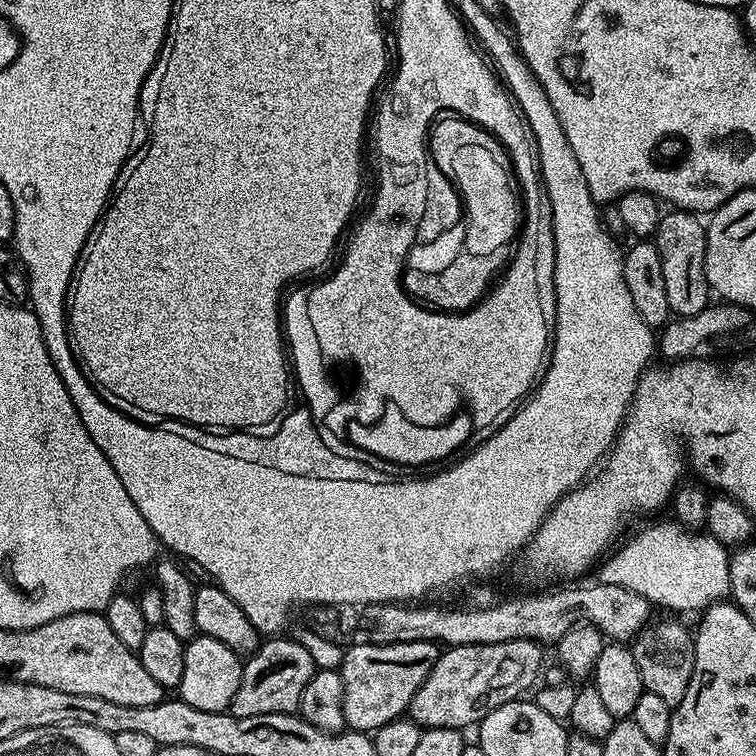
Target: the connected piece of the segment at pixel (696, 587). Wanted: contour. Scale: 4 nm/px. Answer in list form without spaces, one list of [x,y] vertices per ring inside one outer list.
[[[668,520],[634,533],[628,541],[625,539],[619,545],[620,552],[613,551],[599,565],[599,583],[630,590],[646,597],[651,605],[661,604],[662,607],[669,608],[672,611],[669,613],[672,614],[699,613],[709,604],[727,601],[732,590],[728,569],[729,549],[712,535],[693,534],[679,523]]]

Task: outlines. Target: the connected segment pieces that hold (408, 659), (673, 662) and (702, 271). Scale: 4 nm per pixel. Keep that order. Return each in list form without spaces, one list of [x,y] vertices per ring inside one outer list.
[[[398,642],[390,646],[354,646],[343,653],[344,661],[338,664],[342,678],[342,714],[344,723],[353,732],[375,734],[391,720],[399,720],[407,713],[414,694],[418,694],[418,686],[426,682],[430,670],[434,670],[434,662],[440,657],[441,649],[430,642]]]
[[[668,618],[672,620],[660,620],[655,624],[655,622],[649,623],[635,638],[631,641],[630,647],[632,649],[632,653],[634,654],[634,663],[638,666],[638,674],[642,678],[642,686],[644,687],[645,692],[649,692],[650,694],[655,694],[658,698],[662,698],[662,702],[666,702],[667,704],[671,704],[675,706],[678,702],[682,702],[682,698],[686,698],[686,686],[690,686],[690,674],[694,670],[694,646],[692,645],[692,641],[694,639],[693,633],[691,631],[687,632],[686,629],[683,628],[682,625],[679,624],[679,619],[676,618]]]
[[[668,210],[661,215],[654,243],[661,258],[669,310],[677,317],[696,315],[710,304],[710,289],[706,278],[707,241],[706,224],[699,215],[683,210]]]

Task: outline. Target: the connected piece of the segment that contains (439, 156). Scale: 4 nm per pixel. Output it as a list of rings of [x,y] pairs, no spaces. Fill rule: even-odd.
[[[440,118],[431,125],[428,138],[426,141],[427,151],[430,153],[431,163],[440,171],[439,175],[443,179],[450,182],[451,187],[455,188],[460,194],[462,201],[462,215],[464,217],[464,252],[467,255],[472,256],[490,256],[494,252],[502,249],[510,240],[515,241],[518,236],[518,229],[522,224],[522,208],[521,208],[521,194],[519,187],[516,183],[516,173],[512,170],[512,161],[508,159],[508,154],[505,152],[504,148],[500,144],[500,141],[496,139],[495,136],[485,132],[483,128],[480,127],[479,123],[473,122],[472,124],[468,118]]]

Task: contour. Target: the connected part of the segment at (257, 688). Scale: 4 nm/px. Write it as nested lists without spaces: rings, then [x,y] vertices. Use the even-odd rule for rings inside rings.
[[[284,638],[265,639],[244,660],[242,682],[238,682],[238,694],[234,694],[230,709],[232,715],[250,718],[254,714],[286,714],[299,709],[302,690],[306,690],[306,682],[310,682],[312,675],[318,671],[318,663],[306,645],[296,640],[280,639]]]

